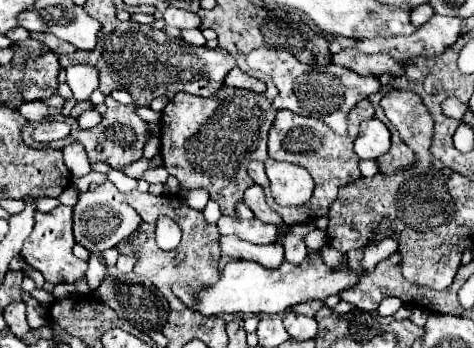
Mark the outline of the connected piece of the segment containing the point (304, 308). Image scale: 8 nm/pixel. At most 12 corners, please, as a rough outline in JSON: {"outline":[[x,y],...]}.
{"outline":[[324,300],[296,304],[292,310],[304,316],[314,316]]}

